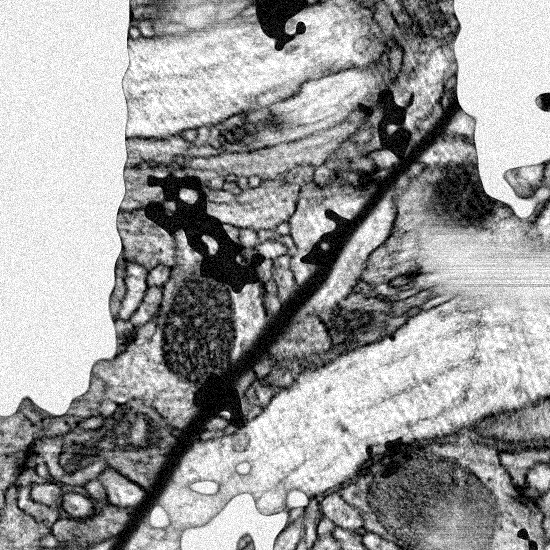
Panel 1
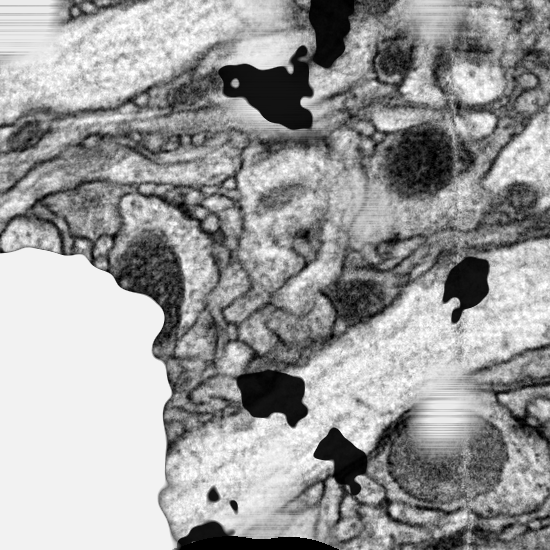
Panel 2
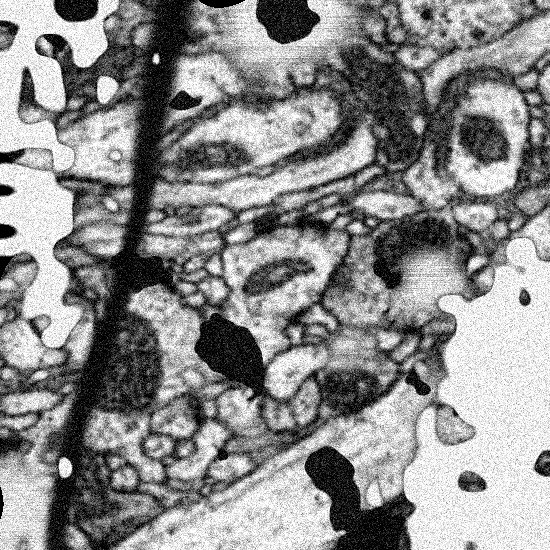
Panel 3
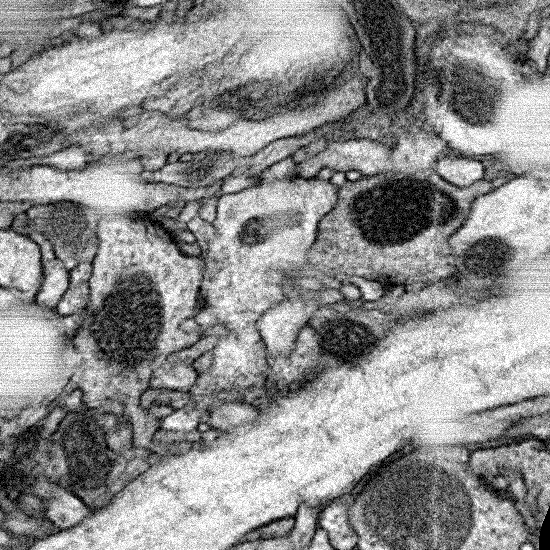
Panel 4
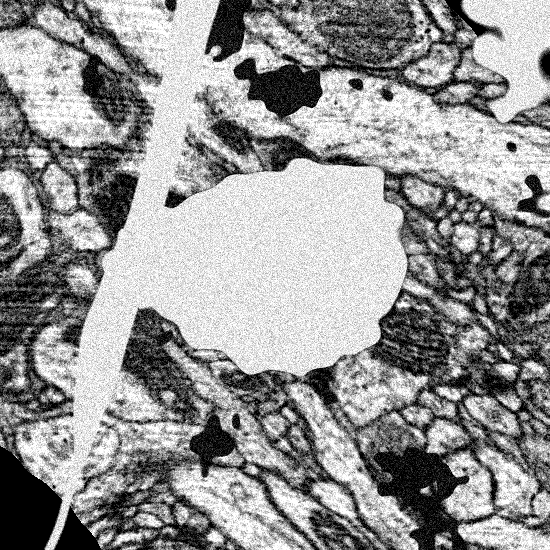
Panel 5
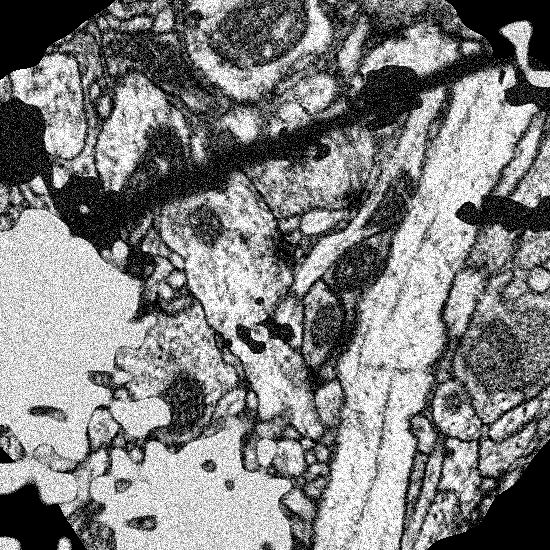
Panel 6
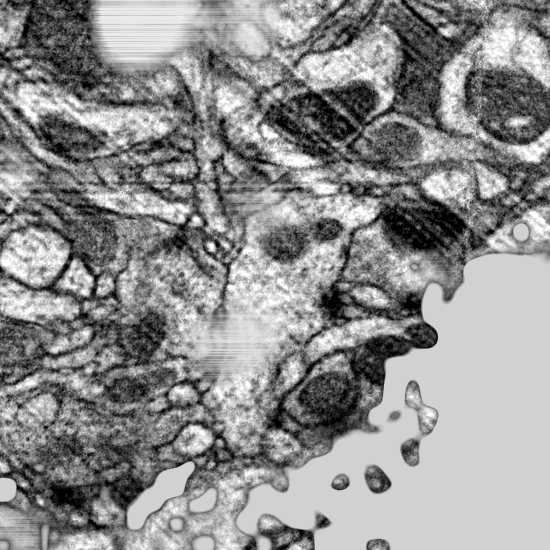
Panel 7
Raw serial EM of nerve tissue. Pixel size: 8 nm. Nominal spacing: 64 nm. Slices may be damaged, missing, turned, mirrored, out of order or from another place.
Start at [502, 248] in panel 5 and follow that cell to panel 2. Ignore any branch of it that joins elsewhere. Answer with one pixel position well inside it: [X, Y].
[163, 268]

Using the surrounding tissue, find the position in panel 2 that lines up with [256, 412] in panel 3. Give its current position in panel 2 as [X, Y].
[273, 332]

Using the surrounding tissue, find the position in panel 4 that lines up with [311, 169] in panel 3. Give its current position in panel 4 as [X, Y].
[306, 108]

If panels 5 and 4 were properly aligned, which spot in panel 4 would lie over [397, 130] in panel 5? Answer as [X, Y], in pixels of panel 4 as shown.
[310, 448]

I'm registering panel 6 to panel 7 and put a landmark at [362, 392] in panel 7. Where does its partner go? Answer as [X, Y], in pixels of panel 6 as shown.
[357, 299]

